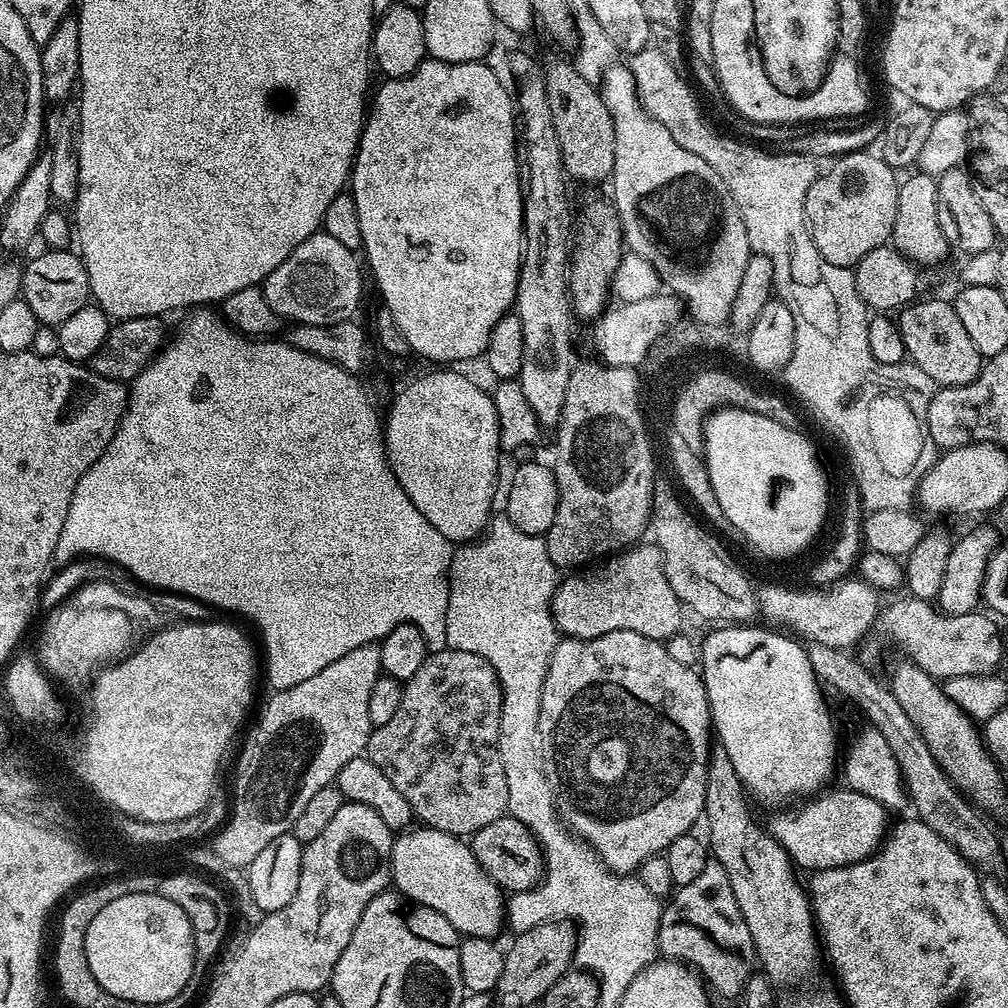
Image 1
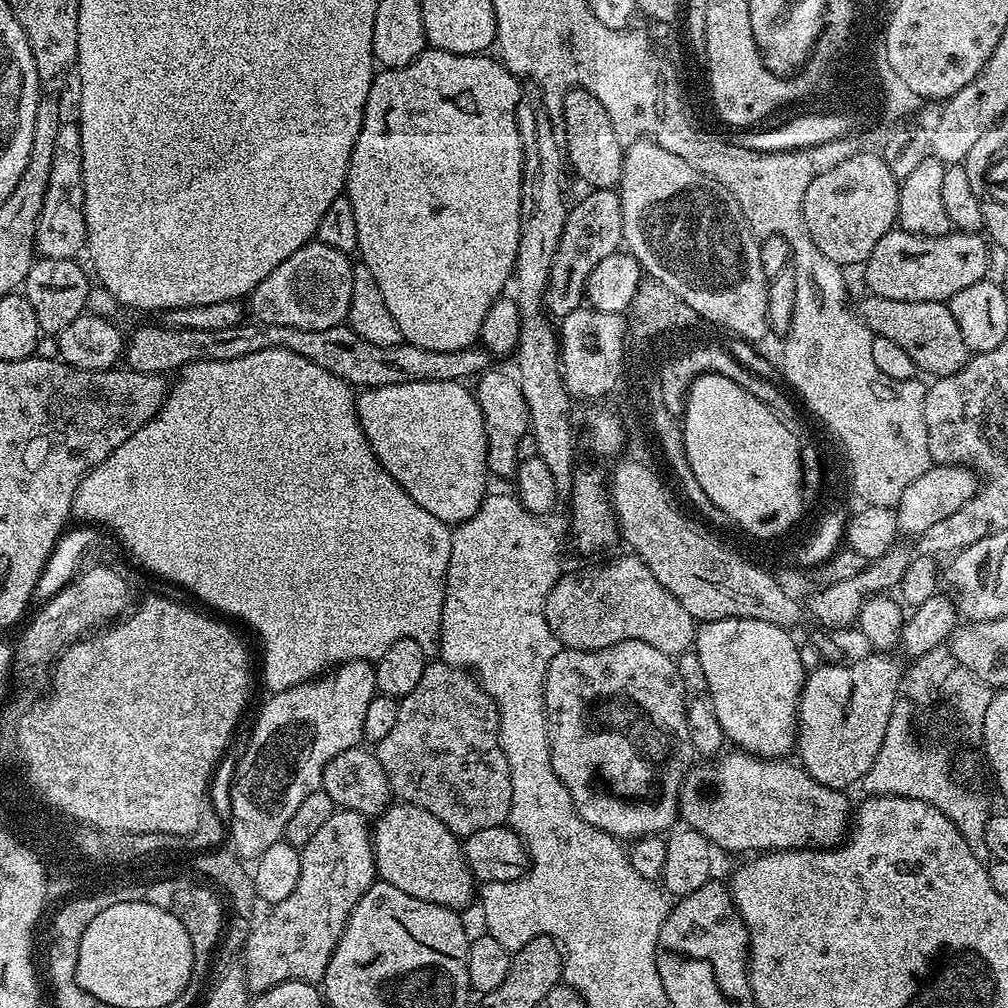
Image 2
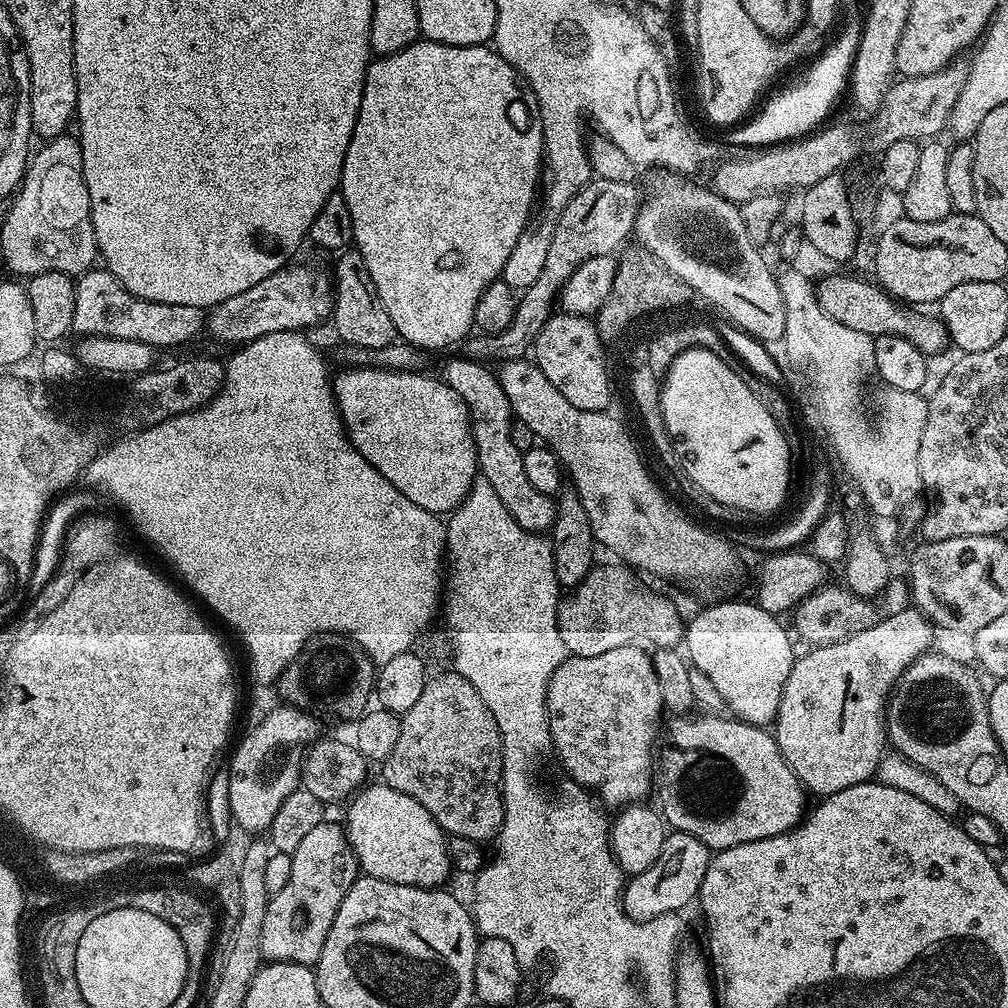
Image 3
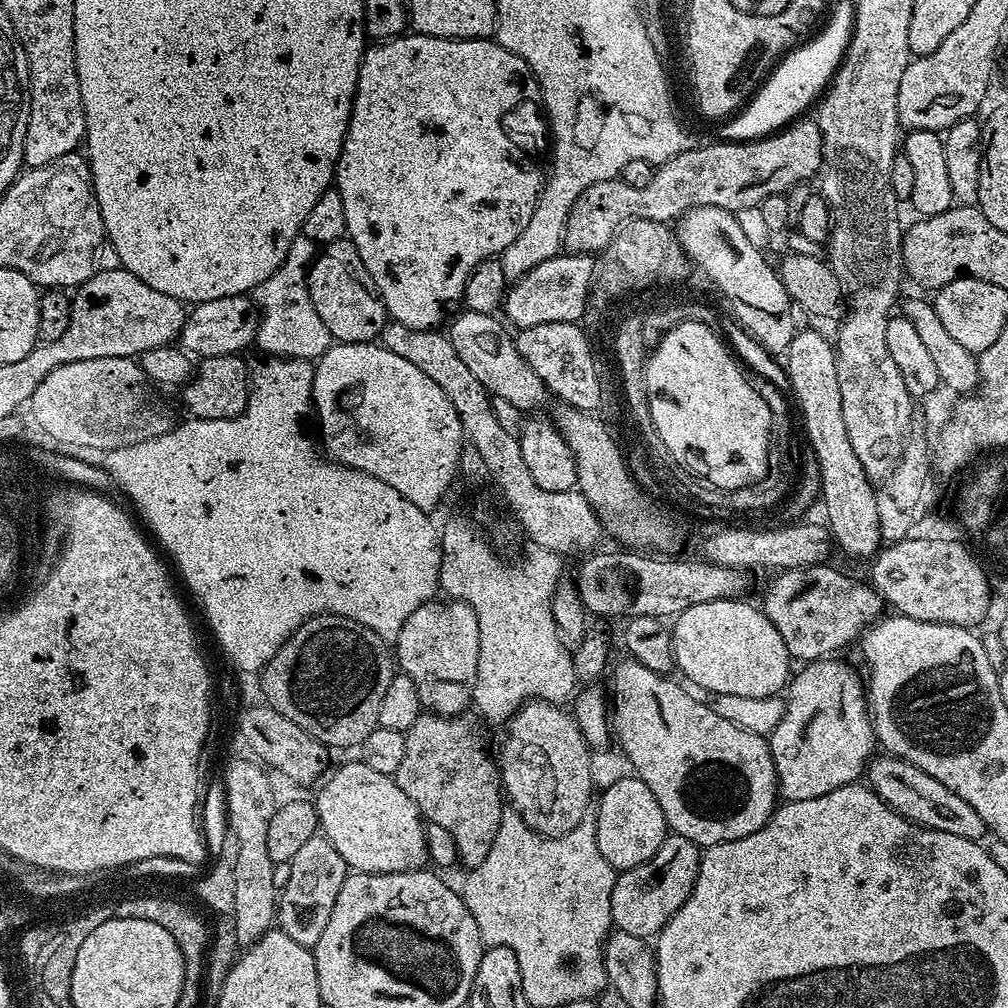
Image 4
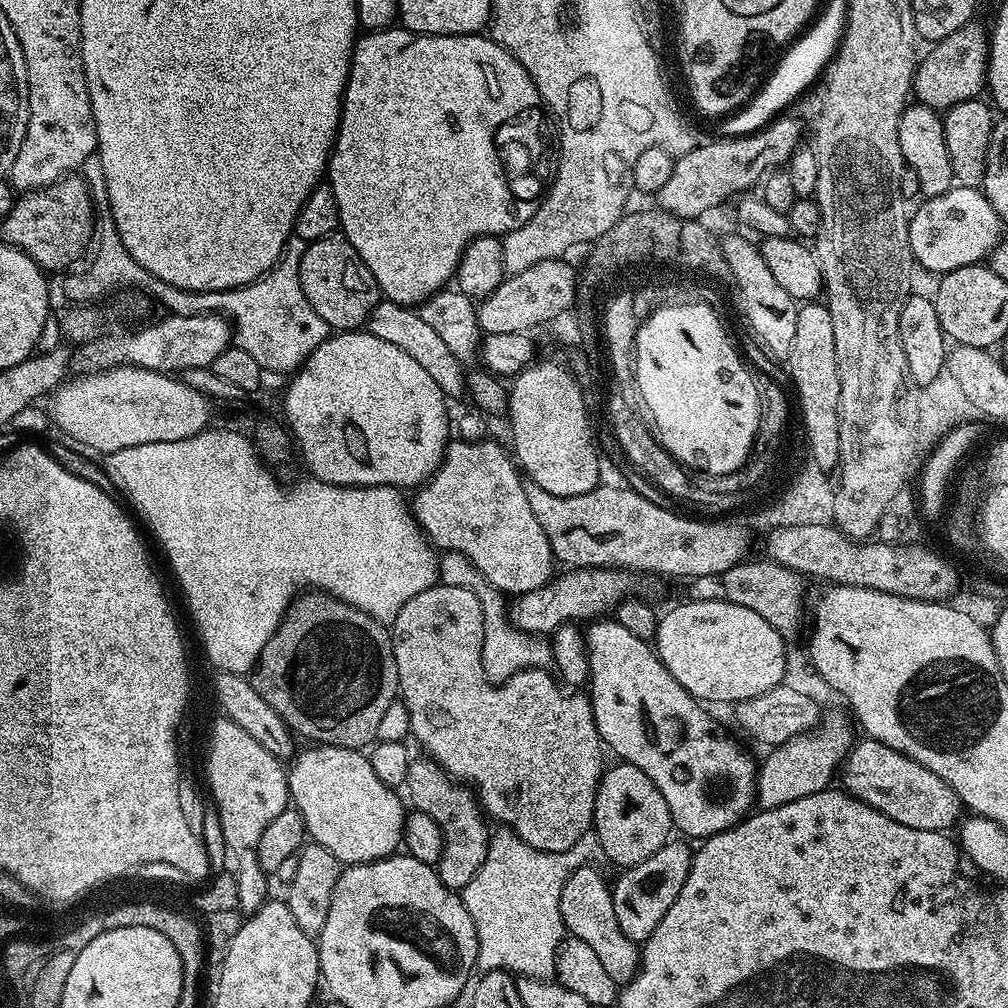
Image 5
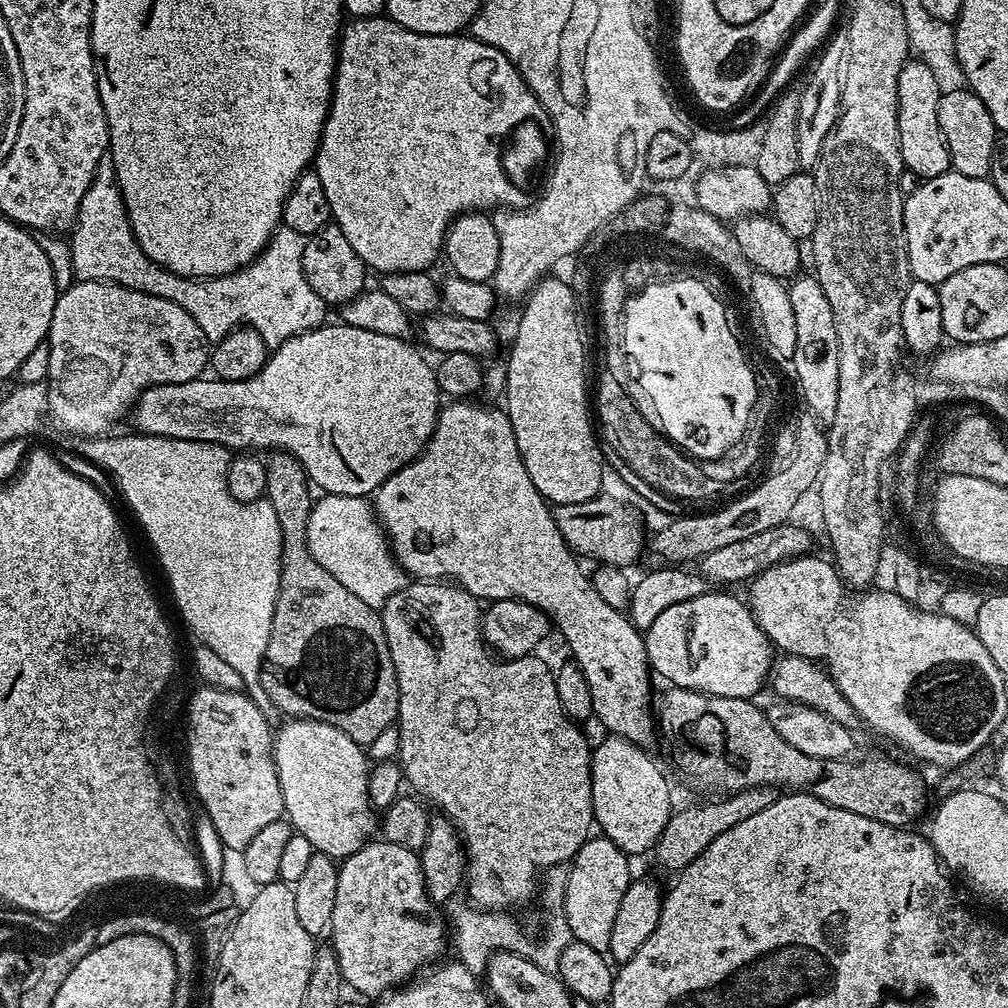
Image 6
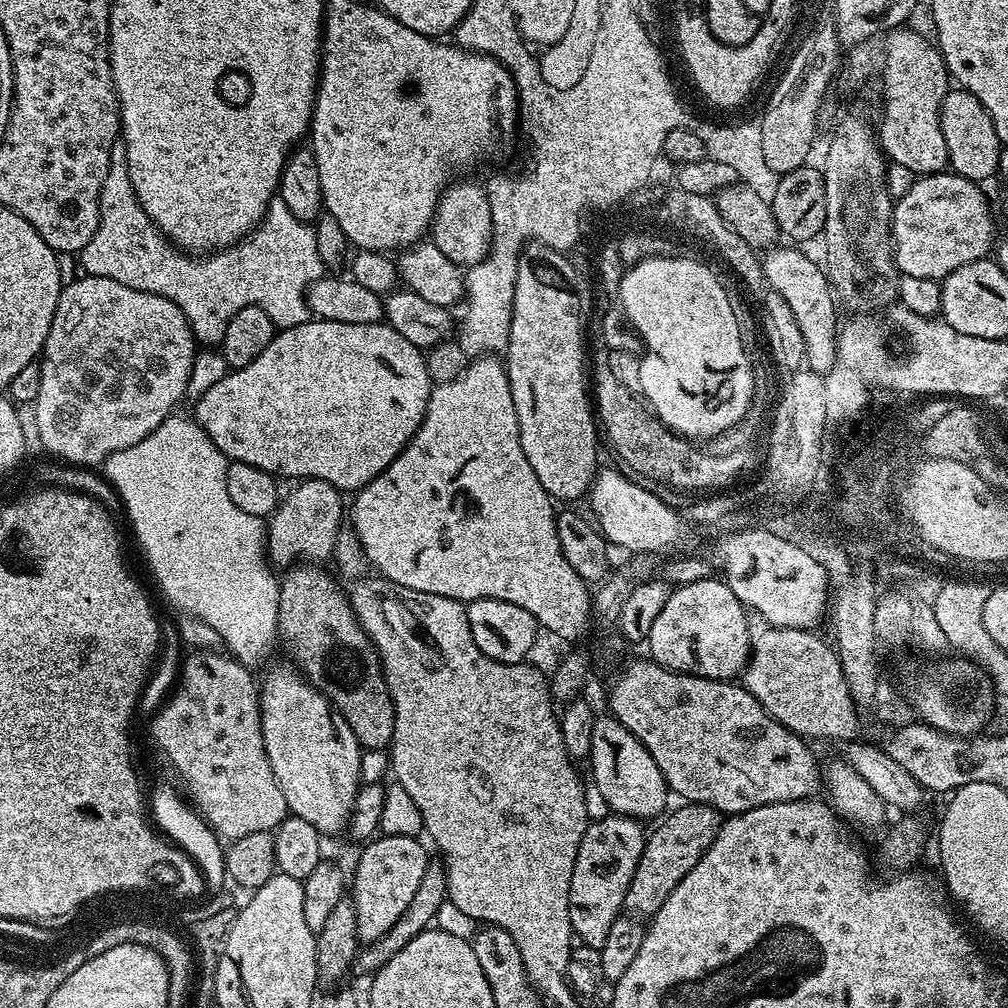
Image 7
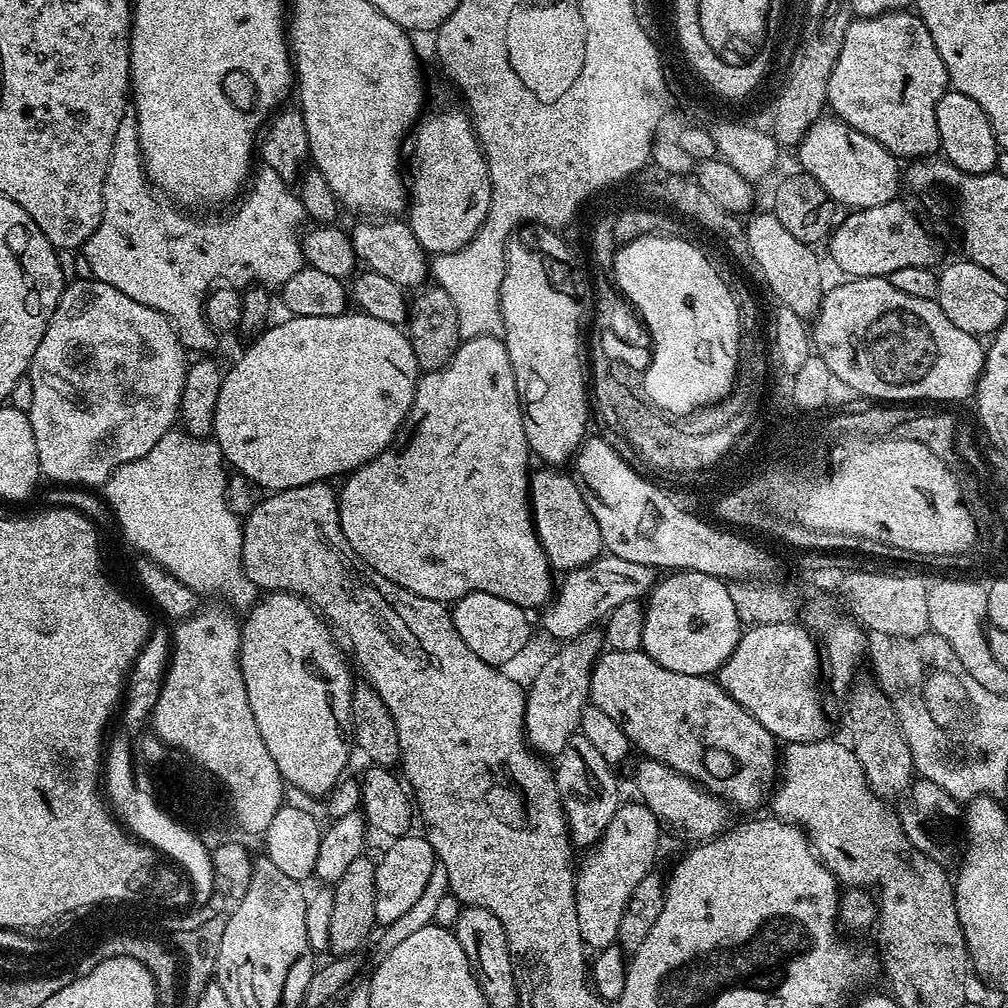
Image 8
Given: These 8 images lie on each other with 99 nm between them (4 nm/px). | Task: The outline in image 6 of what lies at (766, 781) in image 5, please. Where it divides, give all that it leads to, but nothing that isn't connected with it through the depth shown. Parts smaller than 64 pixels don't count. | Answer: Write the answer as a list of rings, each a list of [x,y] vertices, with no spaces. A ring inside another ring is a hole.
[[[751,788],[749,791],[735,792],[723,797],[722,802],[710,802],[700,806],[690,806],[680,811],[675,811],[668,820],[666,830],[659,836],[659,842],[654,847],[652,854],[657,862],[666,870],[676,874],[684,870],[685,866],[700,856],[706,848],[732,826],[744,822],[751,815],[758,814],[778,799],[777,791],[773,788]]]

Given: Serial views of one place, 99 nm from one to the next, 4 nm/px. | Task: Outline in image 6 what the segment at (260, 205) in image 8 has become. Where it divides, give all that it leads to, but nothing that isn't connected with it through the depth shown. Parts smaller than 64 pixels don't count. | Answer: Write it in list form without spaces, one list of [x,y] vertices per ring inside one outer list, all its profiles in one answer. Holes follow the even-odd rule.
[[[105,154],[98,162],[96,177],[82,198],[71,236],[72,268],[76,271],[76,280],[106,280],[123,288],[166,298],[182,306],[182,310],[202,326],[202,334],[206,334],[210,342],[226,338],[226,334],[235,328],[247,326],[258,330],[262,342],[266,342],[270,350],[275,350],[298,334],[325,323],[324,300],[318,298],[310,282],[306,282],[303,266],[306,237],[298,234],[298,230],[277,228],[267,247],[249,262],[247,268],[239,268],[228,276],[189,278],[155,264],[136,241],[124,199],[116,185],[111,155]]]

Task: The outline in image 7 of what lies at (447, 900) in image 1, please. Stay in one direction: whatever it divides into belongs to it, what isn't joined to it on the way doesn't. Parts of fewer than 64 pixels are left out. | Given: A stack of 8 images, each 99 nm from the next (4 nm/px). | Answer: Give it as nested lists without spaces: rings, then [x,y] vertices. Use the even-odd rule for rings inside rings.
[[[285,664],[274,665],[265,674],[264,680],[262,676],[262,683],[258,688],[260,725],[266,758],[270,758],[270,770],[274,770],[274,778],[282,790],[282,798],[286,798],[286,806],[291,815],[310,822],[320,834],[343,833],[352,816],[354,798],[360,784],[360,743],[354,730],[350,730],[346,718],[342,718],[342,714],[333,708],[332,701],[327,700],[313,684],[308,683],[299,671]]]

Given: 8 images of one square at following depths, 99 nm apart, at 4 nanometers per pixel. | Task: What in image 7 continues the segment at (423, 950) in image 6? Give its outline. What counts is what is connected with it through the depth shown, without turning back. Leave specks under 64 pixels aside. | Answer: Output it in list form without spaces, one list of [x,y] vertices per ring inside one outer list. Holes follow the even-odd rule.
[[[385,836],[363,845],[364,853],[356,860],[356,873],[350,876],[350,899],[356,911],[356,935],[361,941],[382,938],[402,918],[410,898],[418,891],[418,882],[426,870],[430,853],[414,836]]]

